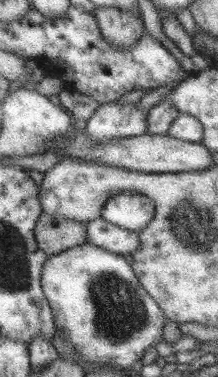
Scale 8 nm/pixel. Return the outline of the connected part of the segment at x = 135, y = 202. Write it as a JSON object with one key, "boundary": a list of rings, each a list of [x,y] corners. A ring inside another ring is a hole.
{"boundary":[[[123,192],[105,202],[100,217],[114,226],[139,232],[149,225],[155,212],[153,201],[145,194]]]}

